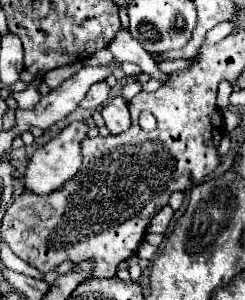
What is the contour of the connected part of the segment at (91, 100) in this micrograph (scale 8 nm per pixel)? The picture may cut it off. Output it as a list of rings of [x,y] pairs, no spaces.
[[[95,82],[87,90],[85,98],[81,100],[81,108],[99,108],[99,106],[103,106],[107,102],[109,90],[111,90],[111,86],[107,82]]]

